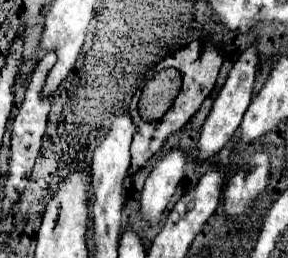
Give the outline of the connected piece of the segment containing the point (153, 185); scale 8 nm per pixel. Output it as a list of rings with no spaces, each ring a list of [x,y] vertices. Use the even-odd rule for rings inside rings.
[[[182,147],[170,149],[152,169],[146,185],[140,193],[140,209],[150,225],[160,221],[166,205],[170,203],[176,187],[184,179],[184,167],[188,163],[188,153]]]

